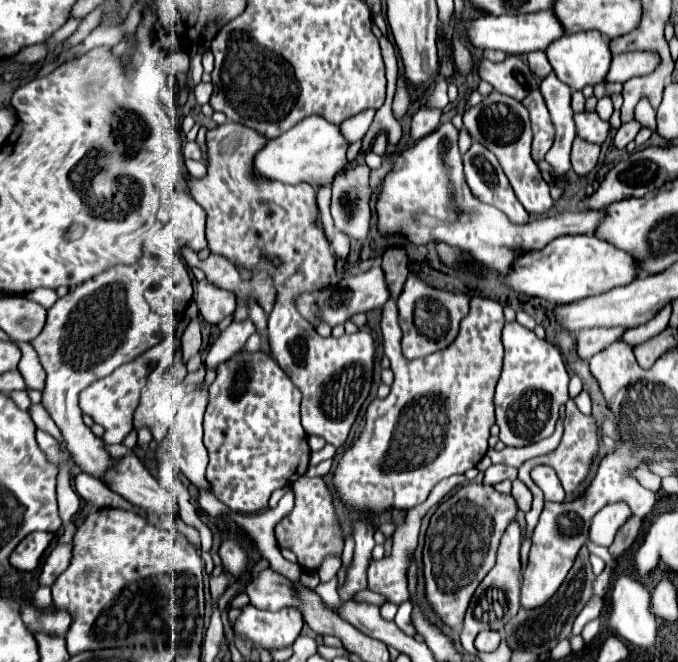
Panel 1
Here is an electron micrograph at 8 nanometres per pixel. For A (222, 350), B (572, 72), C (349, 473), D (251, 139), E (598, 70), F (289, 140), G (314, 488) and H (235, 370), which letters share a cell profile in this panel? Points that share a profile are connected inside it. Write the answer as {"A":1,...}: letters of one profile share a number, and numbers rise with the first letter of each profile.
{"A":1,"B":2,"C":3,"D":4,"E":2,"F":5,"G":6,"H":7}

